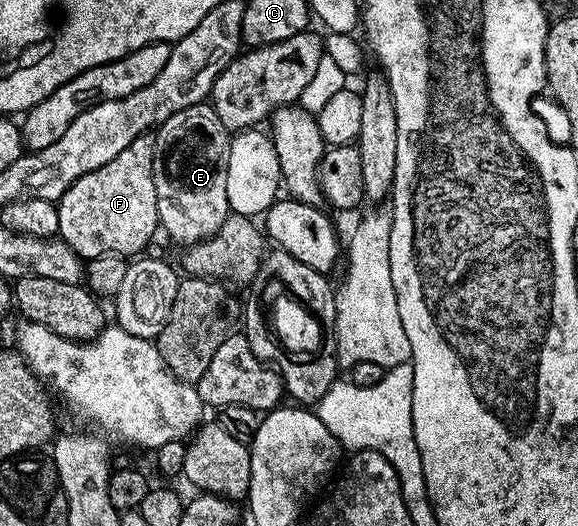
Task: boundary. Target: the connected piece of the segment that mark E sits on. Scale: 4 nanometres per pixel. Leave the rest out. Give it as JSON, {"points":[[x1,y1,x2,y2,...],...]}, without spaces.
{"points":[[203,102,196,106,188,106,188,110,180,110,172,114,172,118,158,125,153,138,152,178,156,182,156,206,161,231,163,233,166,231,176,243,182,244,181,246,196,244,214,236,226,217,231,215,226,187,228,186,228,154,232,139,231,133,220,122,214,105]]}

